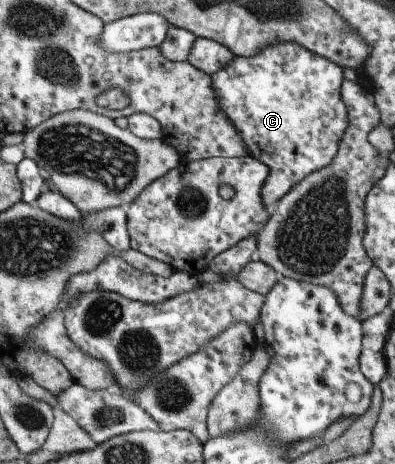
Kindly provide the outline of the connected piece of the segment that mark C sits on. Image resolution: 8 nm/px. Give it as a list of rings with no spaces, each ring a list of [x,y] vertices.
[[[293,42],[265,44],[263,48],[259,48],[259,52],[254,52],[249,57],[235,55],[226,67],[209,74],[215,96],[218,97],[218,106],[233,124],[235,132],[239,132],[247,155],[267,166],[267,178],[263,180],[259,190],[265,208],[274,209],[293,184],[297,184],[307,174],[327,166],[335,156],[339,138],[347,128],[347,112],[339,92],[342,74],[342,69],[337,64]]]

